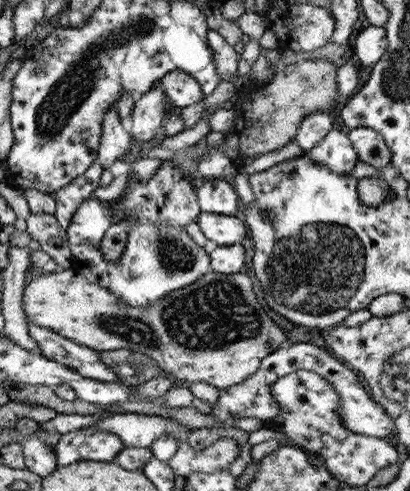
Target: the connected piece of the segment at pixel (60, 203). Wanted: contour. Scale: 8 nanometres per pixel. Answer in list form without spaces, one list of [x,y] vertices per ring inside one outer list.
[[[96,160],[85,174],[78,176],[71,185],[64,186],[57,191],[57,194],[51,196],[55,202],[52,215],[56,218],[62,231],[69,228],[70,217],[78,206],[100,187],[99,181],[102,174],[102,166]]]

